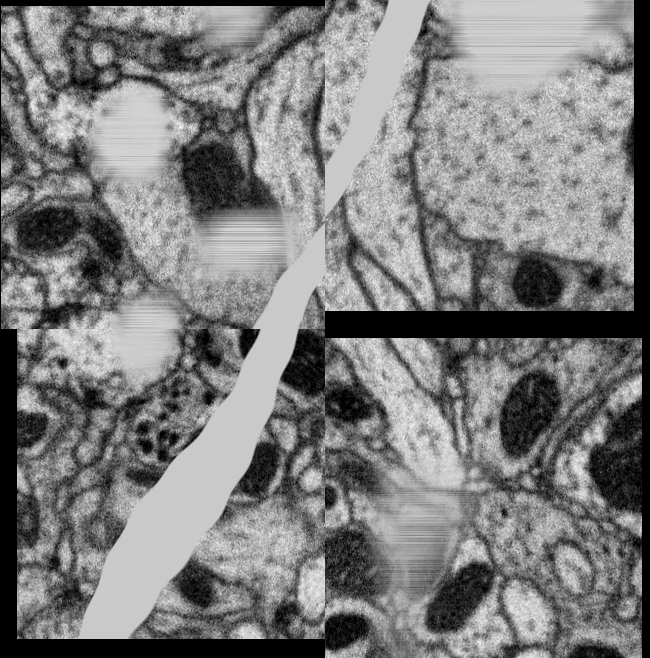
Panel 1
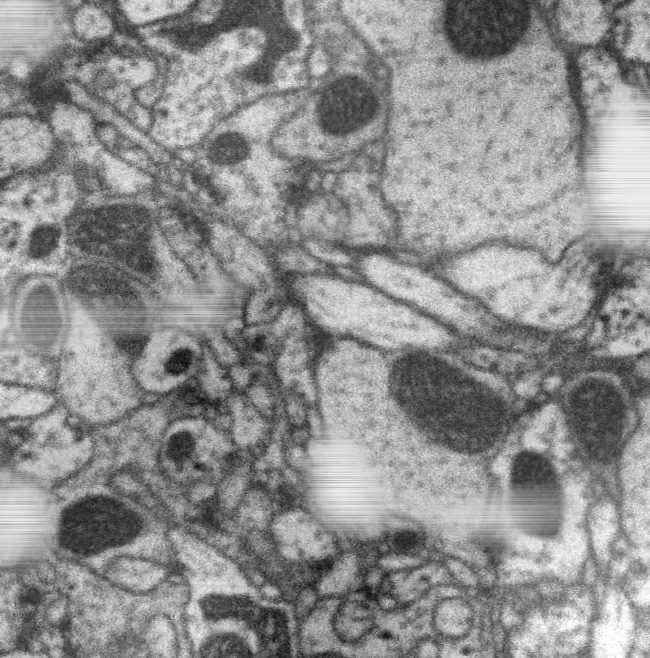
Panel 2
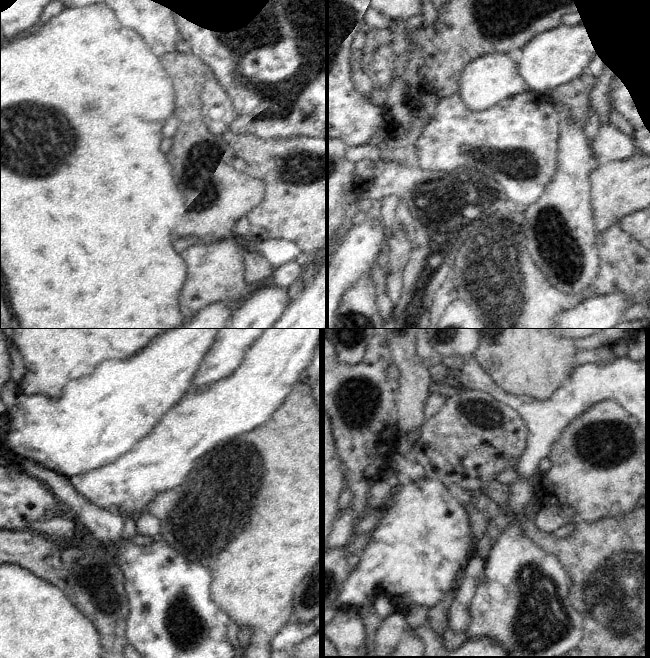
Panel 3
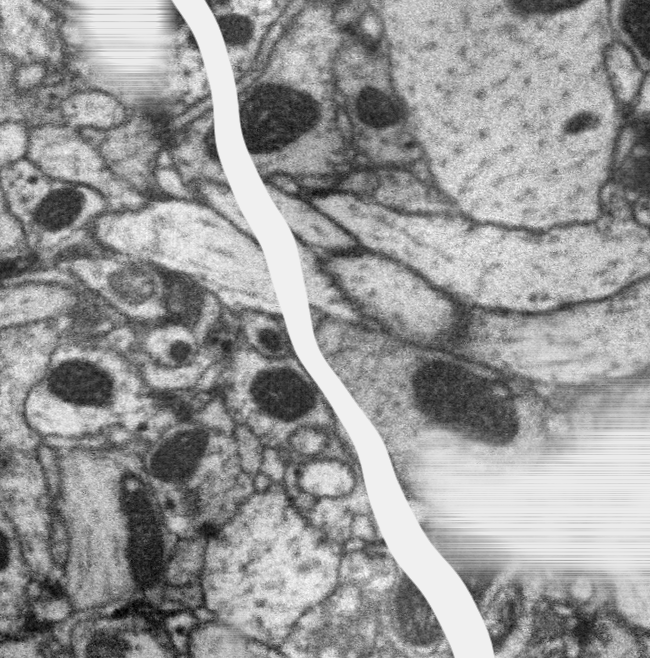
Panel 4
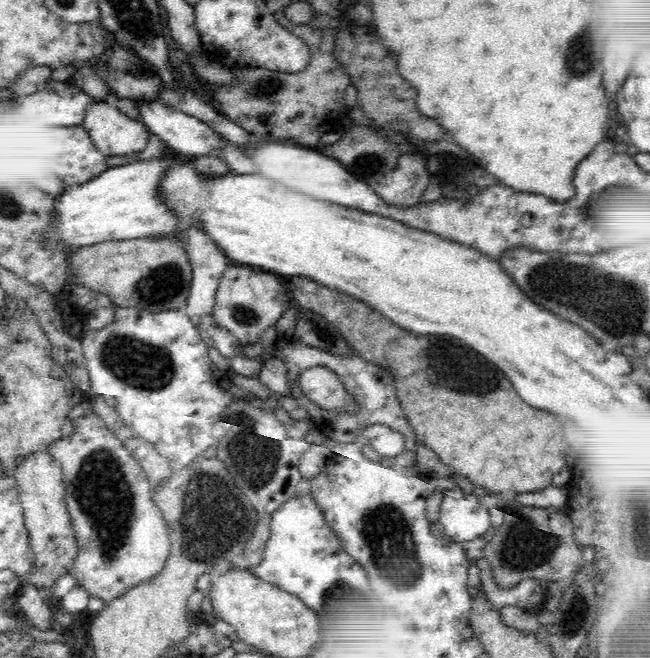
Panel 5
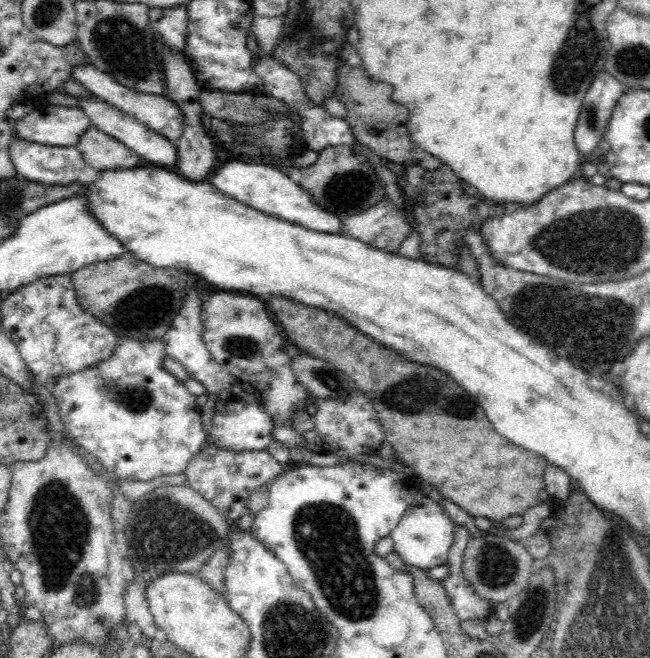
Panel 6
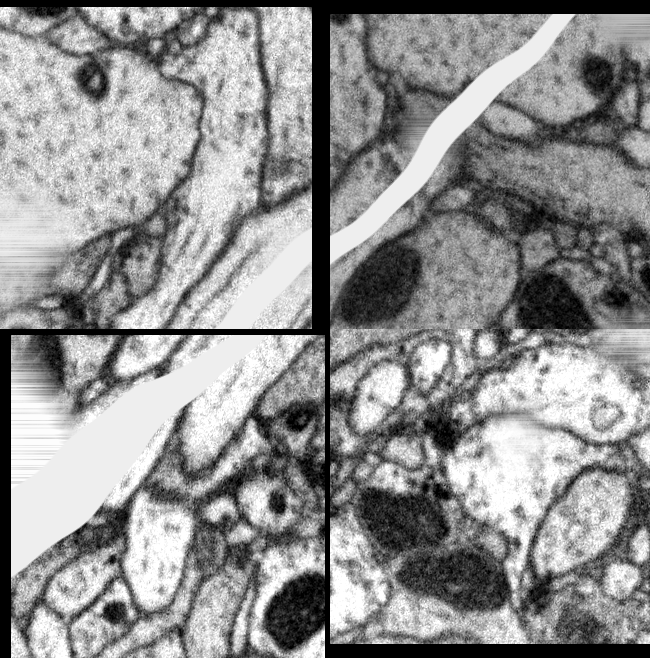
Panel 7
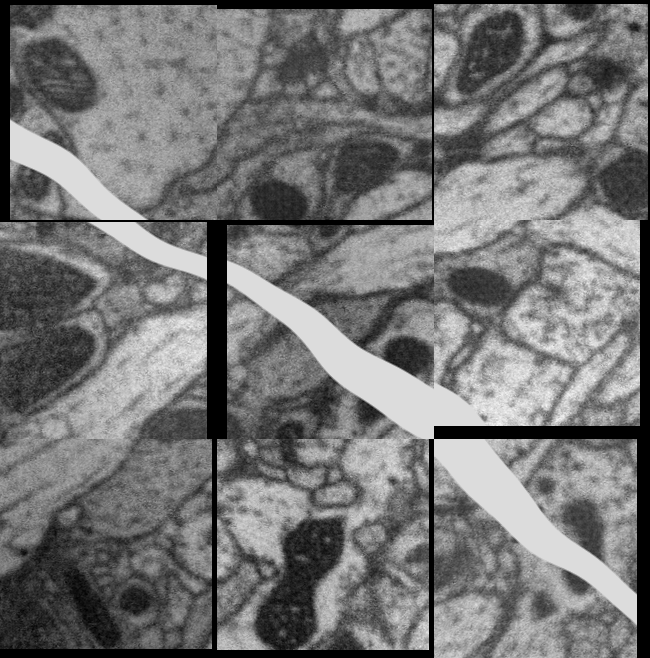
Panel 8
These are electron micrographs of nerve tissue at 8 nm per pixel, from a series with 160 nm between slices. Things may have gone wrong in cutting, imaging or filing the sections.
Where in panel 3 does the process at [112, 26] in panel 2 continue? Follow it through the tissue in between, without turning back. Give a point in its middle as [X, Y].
[391, 0]

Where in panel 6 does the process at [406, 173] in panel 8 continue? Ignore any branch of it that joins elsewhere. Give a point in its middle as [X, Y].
[270, 191]

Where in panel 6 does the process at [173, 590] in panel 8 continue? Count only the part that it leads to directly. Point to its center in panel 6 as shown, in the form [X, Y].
[465, 601]

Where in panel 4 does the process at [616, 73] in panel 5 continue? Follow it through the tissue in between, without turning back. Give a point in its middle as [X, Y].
[626, 77]

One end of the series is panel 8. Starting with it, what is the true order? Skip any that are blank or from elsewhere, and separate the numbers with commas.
8, 6, 5, 7, 4, 1, 3, 2

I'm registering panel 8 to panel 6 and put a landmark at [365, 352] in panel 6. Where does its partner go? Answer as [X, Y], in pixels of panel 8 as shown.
[269, 391]

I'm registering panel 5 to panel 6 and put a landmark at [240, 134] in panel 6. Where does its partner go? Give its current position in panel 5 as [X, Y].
[258, 108]

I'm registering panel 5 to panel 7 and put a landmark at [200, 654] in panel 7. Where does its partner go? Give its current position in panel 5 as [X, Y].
[64, 270]

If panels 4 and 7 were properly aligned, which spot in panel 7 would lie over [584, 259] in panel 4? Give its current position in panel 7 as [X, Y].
[232, 103]

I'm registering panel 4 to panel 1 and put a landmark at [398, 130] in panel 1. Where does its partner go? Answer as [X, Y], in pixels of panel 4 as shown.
[528, 245]

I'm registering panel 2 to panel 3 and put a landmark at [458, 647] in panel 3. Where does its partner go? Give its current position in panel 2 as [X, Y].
[305, 645]

